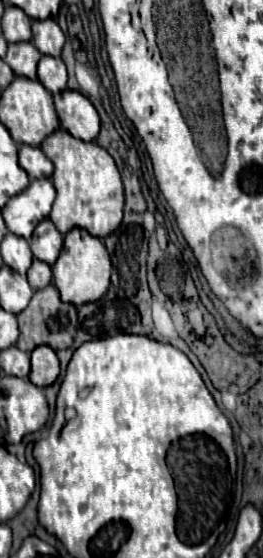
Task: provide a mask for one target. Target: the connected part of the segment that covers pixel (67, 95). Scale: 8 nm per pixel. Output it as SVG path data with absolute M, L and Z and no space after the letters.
M71 89L55 95L55 109L61 125L81 141L95 141L99 133L99 115L91 101Z

